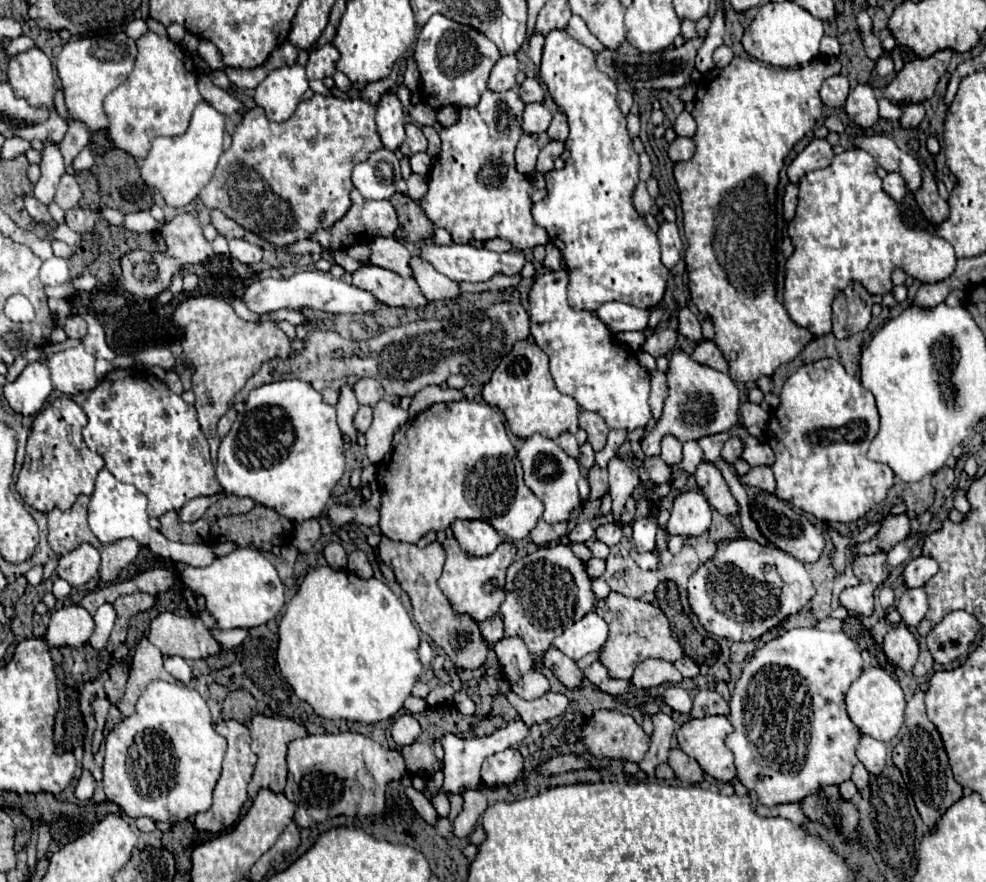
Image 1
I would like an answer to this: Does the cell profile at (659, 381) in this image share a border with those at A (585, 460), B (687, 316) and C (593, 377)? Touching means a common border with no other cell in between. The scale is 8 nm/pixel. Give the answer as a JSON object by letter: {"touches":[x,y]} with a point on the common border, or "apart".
{"A":"apart","B":"apart","C":{"touches":[648,398]}}

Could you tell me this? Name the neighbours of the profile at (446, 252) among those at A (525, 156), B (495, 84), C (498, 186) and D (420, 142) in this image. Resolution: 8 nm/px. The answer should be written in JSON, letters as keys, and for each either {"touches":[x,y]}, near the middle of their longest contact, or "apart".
{"A":"apart","B":"apart","C":{"touches":[461,243]},"D":"apart"}

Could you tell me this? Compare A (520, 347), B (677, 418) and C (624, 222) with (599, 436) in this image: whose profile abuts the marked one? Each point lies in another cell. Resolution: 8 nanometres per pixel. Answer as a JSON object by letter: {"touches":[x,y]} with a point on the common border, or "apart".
{"A":{"touches":[577,418]},"B":"apart","C":"apart"}

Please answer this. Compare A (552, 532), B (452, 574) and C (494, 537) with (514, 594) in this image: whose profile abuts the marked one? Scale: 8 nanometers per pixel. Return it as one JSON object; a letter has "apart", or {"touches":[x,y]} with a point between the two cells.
{"A":{"touches":[548,543]},"B":{"touches":[504,586]},"C":"apart"}

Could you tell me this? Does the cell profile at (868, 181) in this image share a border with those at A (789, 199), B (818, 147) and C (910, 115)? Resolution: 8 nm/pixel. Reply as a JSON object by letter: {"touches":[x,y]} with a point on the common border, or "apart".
{"A":{"touches":[796,203]},"B":{"touches":[816,169]},"C":"apart"}

